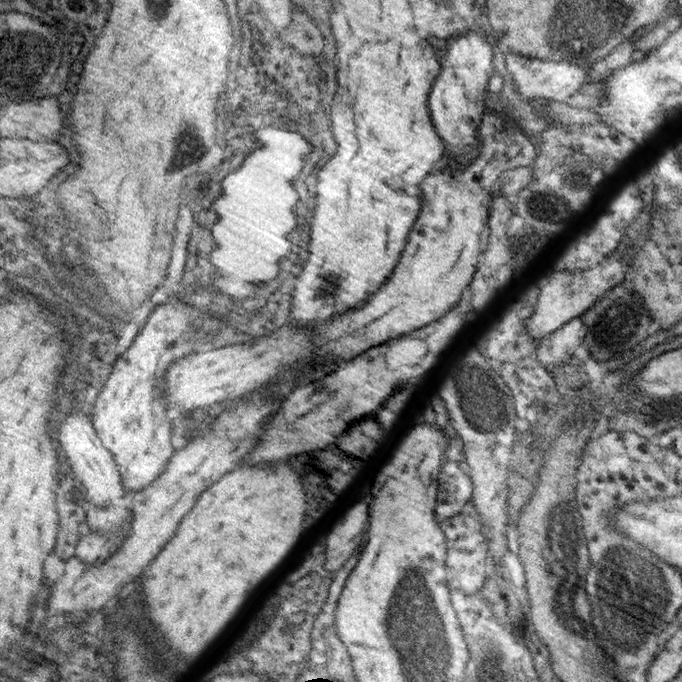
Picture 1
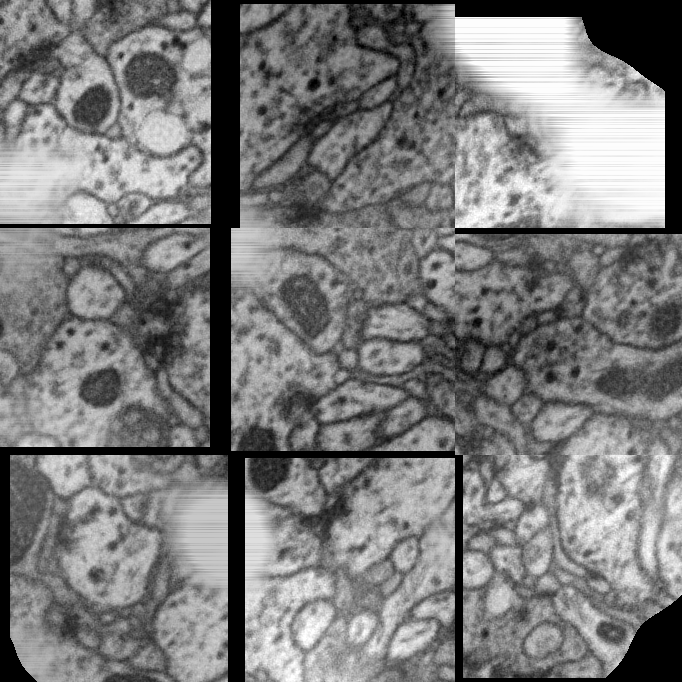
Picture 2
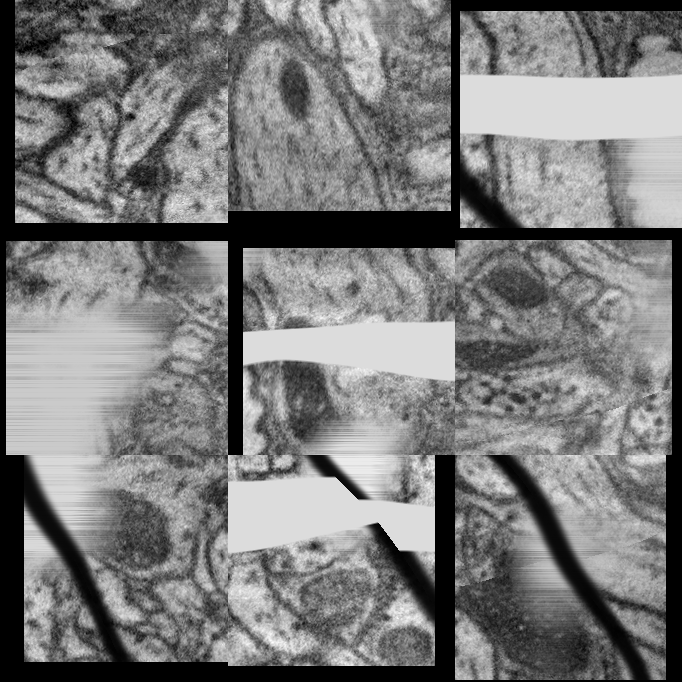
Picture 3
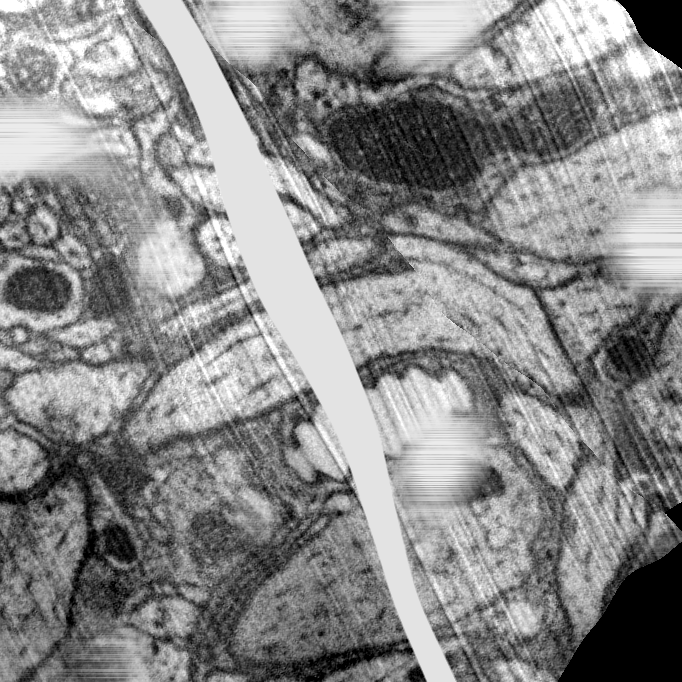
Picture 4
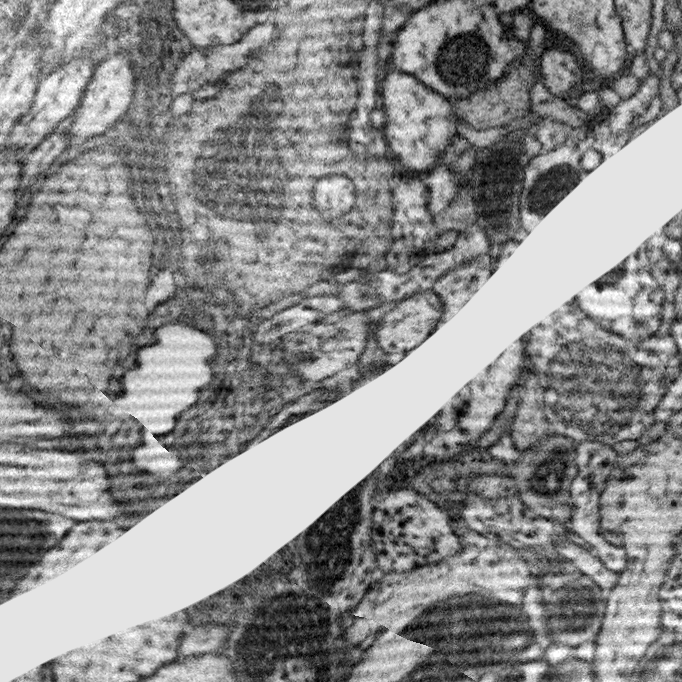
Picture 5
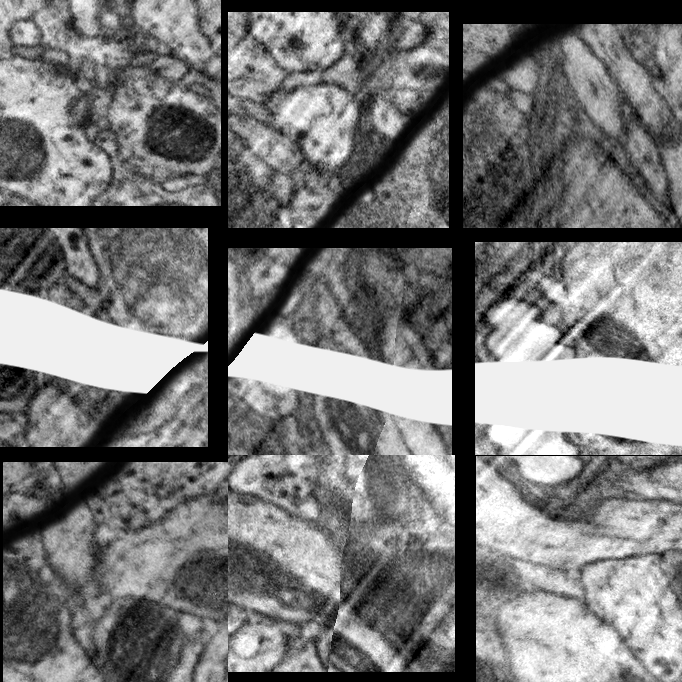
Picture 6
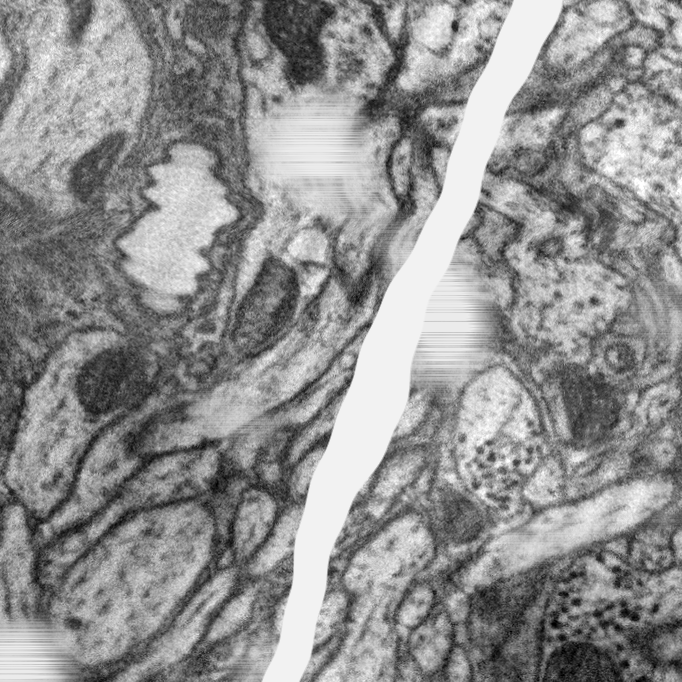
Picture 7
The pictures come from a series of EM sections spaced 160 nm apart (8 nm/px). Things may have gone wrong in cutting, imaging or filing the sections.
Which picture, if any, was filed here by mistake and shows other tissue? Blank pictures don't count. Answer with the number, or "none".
2

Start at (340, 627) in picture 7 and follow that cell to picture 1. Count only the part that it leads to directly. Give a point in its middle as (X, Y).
(349, 529)

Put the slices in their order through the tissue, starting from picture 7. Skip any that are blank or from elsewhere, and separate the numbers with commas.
7, 1, 3, 4, 6, 5

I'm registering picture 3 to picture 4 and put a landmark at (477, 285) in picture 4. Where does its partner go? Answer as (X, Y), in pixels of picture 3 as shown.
(645, 594)

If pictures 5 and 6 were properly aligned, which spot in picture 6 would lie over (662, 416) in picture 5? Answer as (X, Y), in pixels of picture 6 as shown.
(90, 281)

